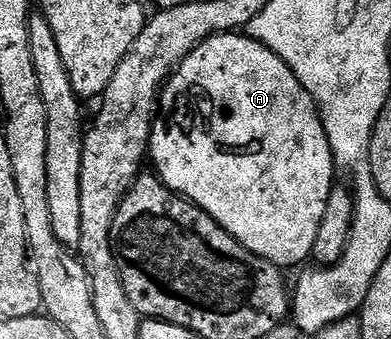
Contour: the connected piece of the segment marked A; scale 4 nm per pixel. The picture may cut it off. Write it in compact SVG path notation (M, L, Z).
M223 32L221 36L211 36L204 40L178 67L169 75L159 97L158 111L156 118L152 122L152 137L148 143L148 156L150 164L154 167L155 175L160 177L164 185L172 192L189 200L191 204L196 204L214 222L218 222L247 252L258 254L266 258L272 264L280 265L281 269L289 270L295 264L303 265L309 259L314 250L314 238L318 238L318 226L322 226L322 214L326 214L328 199L334 187L332 172L332 151L330 142L326 138L324 123L320 117L320 111L316 109L316 103L310 93L294 78L290 66L278 58L266 46L262 46L258 41L252 39L247 34L237 34L234 32Z

